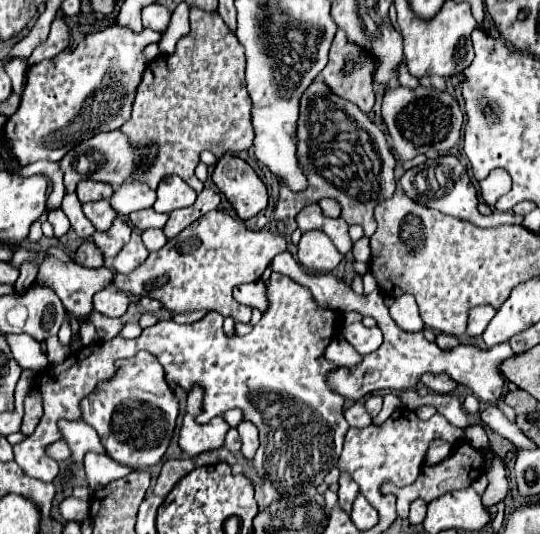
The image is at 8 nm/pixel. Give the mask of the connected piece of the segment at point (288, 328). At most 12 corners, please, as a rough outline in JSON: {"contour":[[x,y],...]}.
{"contour":[[271,273],[269,311],[227,337],[211,311],[129,339],[197,423],[241,409],[265,507],[323,483],[345,397],[325,359],[341,313]]}

